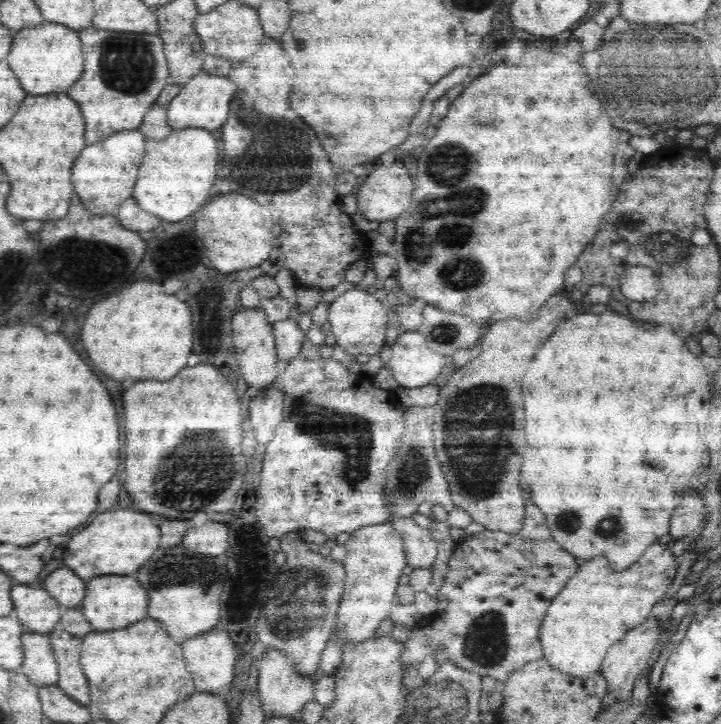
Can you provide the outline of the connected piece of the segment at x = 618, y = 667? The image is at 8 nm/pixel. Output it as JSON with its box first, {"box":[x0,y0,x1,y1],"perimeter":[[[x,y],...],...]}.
{"box":[599,617,664,702],"perimeter":[[[650,617],[644,624],[640,624],[638,628],[630,630],[622,638],[622,642],[614,644],[608,650],[606,659],[603,661],[599,672],[606,679],[607,691],[612,692],[615,700],[630,702],[637,676],[642,673],[642,670],[649,668],[648,664],[653,661],[664,640],[664,634],[661,632],[660,627],[660,620]]]}

